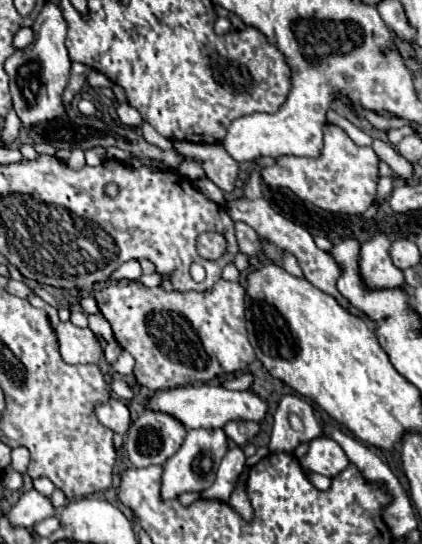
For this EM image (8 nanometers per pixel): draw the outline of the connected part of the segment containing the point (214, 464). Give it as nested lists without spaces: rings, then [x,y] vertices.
[[[221,428],[215,430],[189,430],[185,436],[185,442],[173,454],[165,464],[163,464],[163,476],[161,476],[161,498],[163,500],[173,500],[181,496],[183,492],[203,492],[215,482],[215,474],[219,468],[221,458],[227,452],[227,436]]]

